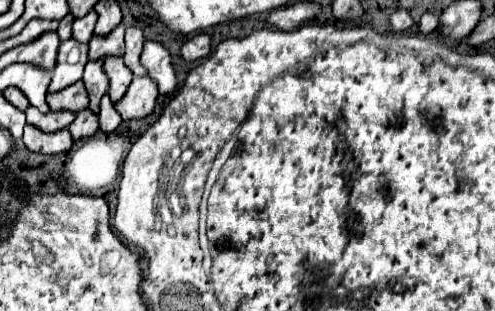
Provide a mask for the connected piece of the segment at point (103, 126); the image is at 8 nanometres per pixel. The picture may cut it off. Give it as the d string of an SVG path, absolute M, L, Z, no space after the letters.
M106 94L106 96L102 98L102 102L100 102L100 112L98 112L100 130L106 132L106 134L110 134L110 132L114 132L114 130L120 126L120 122L122 122L122 118L120 118L120 114L116 112L114 104L110 102L110 96Z

